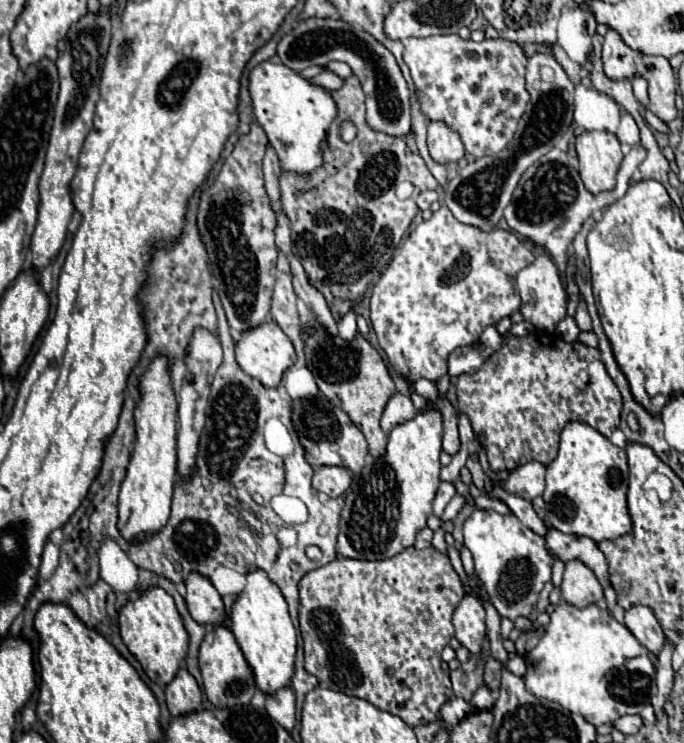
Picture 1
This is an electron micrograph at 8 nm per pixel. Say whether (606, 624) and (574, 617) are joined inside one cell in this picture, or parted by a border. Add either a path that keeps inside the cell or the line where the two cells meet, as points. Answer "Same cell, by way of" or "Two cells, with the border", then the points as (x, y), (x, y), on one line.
Same cell, by way of (589, 631)

